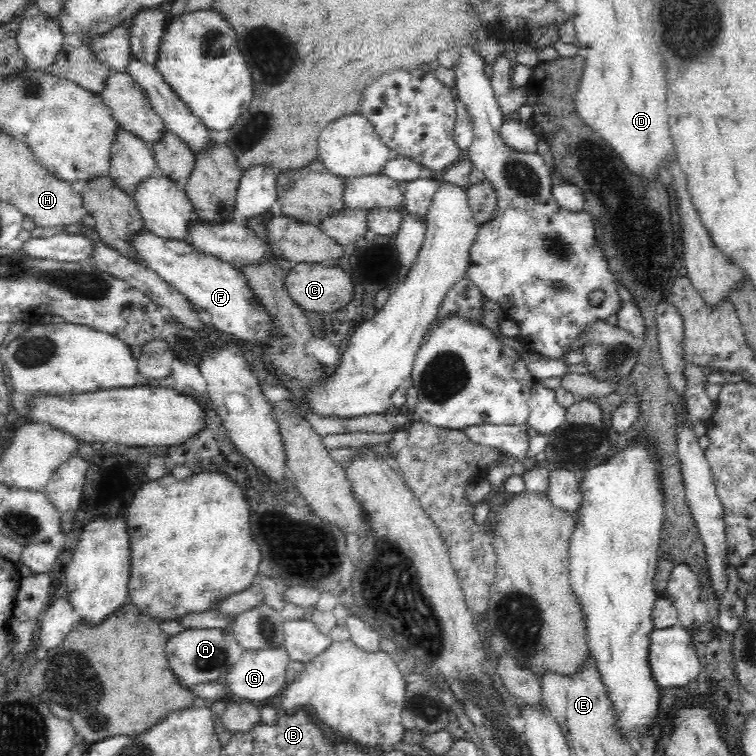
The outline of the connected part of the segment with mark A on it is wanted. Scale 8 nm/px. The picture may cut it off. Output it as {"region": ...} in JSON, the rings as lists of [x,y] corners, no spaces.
{"region":[[[221,628],[186,629],[166,642],[166,656],[174,674],[186,685],[194,688],[204,682],[212,682],[227,672],[238,662],[245,650],[229,630]]]}

